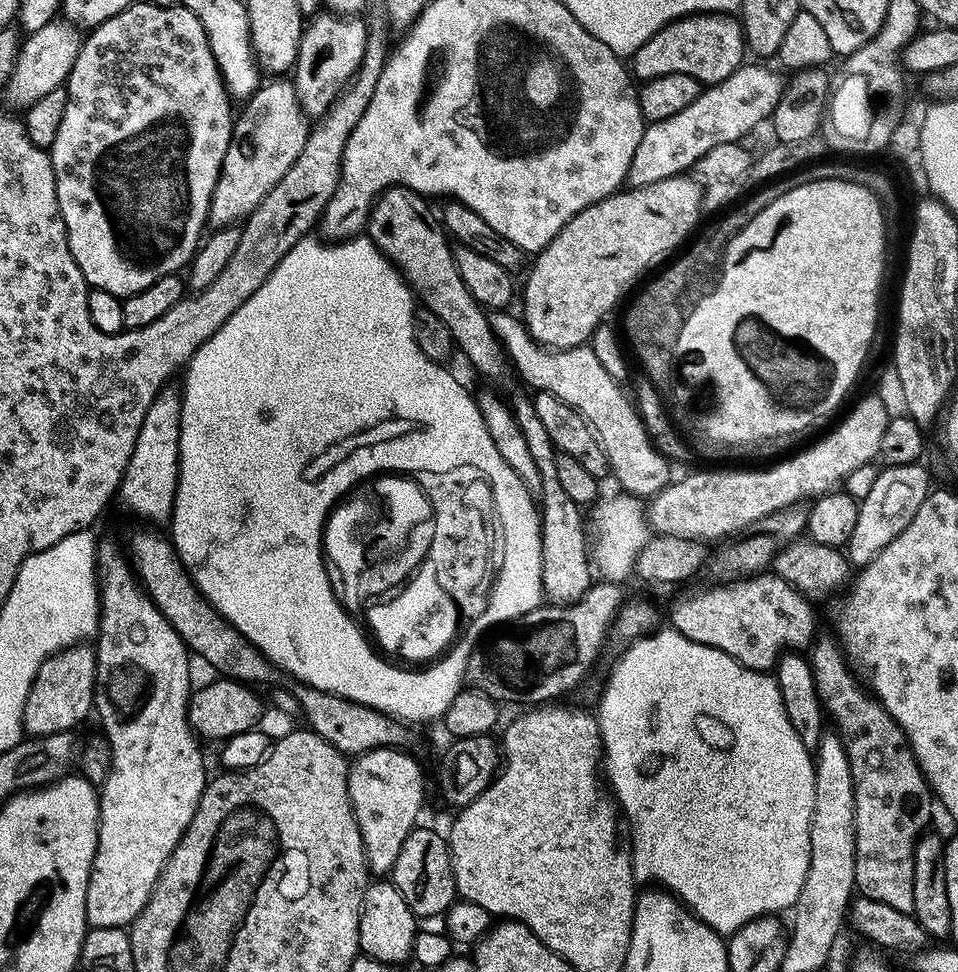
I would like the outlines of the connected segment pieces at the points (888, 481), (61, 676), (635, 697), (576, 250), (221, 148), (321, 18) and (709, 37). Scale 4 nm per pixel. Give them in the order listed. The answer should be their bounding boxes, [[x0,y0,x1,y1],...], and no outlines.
[[846,462,929,566],[24,643,94,737],[598,626,816,934],[522,174,702,349],[50,2,233,298],[291,10,368,116],[630,12,745,86]]

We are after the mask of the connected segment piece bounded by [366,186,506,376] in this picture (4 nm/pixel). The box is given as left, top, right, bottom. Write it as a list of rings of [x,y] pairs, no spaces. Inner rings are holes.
[[[393,186],[376,198],[368,215],[366,235],[380,253],[395,266],[404,277],[412,295],[423,307],[428,308],[450,330],[453,341],[464,351],[464,356],[484,376],[500,376],[506,366],[504,345],[495,336],[487,322],[488,312],[466,290],[462,274],[458,274],[456,253],[450,236],[427,199],[419,192]]]

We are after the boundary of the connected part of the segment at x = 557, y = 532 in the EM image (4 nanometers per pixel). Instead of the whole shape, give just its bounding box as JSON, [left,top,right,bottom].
[511,399,592,606]

